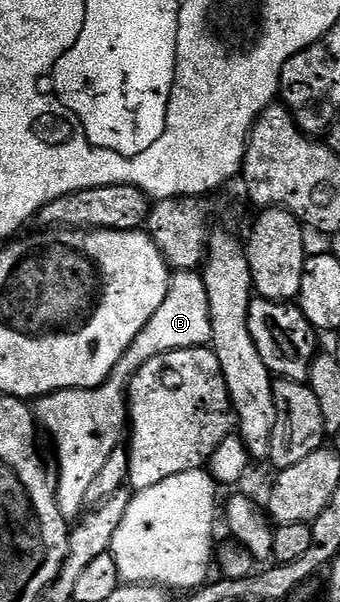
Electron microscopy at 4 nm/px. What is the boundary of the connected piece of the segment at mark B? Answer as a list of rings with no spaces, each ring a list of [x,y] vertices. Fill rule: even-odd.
[[[193,270],[176,271],[171,278],[169,290],[165,301],[153,318],[146,323],[146,326],[137,338],[129,346],[129,350],[118,359],[117,365],[113,366],[110,377],[104,384],[99,384],[95,388],[63,388],[59,392],[51,392],[47,396],[40,396],[34,401],[33,411],[38,423],[47,427],[47,432],[59,443],[59,472],[57,468],[57,487],[59,489],[59,509],[68,522],[75,522],[84,515],[85,505],[83,499],[85,494],[89,494],[89,485],[93,478],[97,478],[101,466],[105,466],[105,461],[109,459],[109,454],[113,454],[115,448],[120,447],[119,435],[124,435],[125,421],[129,416],[127,406],[126,390],[130,380],[135,376],[138,369],[156,357],[157,354],[169,353],[177,349],[189,349],[204,347],[211,341],[212,320],[209,310],[208,291],[205,290],[203,277]]]

